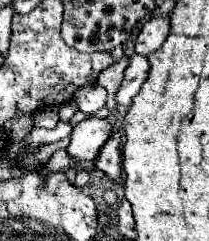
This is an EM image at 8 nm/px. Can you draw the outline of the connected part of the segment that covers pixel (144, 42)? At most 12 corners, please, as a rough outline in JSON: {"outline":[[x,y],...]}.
{"outline":[[169,19],[143,23],[135,53],[149,55],[165,43]]}

